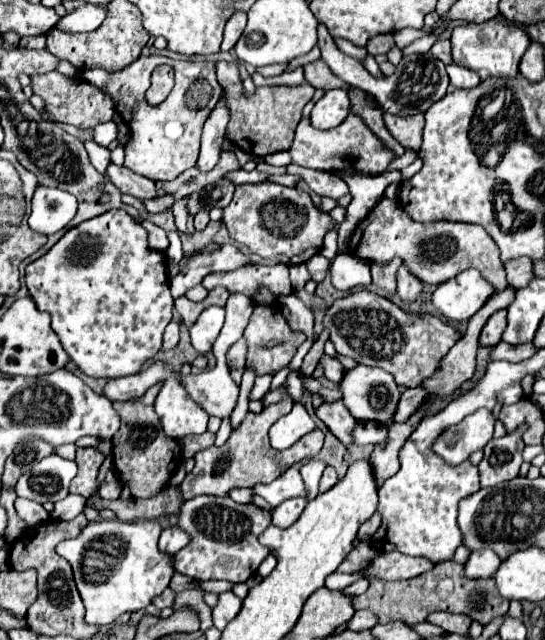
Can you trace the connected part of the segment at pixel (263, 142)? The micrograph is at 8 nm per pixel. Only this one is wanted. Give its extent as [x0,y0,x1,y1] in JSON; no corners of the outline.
[216,61,314,155]

